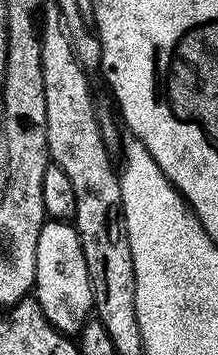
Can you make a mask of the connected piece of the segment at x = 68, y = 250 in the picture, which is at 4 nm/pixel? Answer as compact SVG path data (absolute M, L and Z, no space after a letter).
M44 222L41 237L37 237L37 277L33 295L43 306L45 317L58 331L75 333L88 322L93 311L89 269L85 265L79 234L70 222Z

